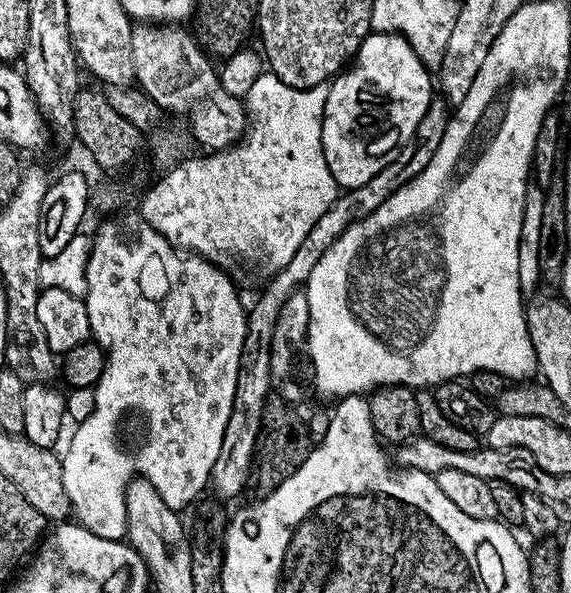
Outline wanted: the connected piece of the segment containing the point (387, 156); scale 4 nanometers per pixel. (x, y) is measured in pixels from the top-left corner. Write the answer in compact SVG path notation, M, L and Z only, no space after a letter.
M398 33L368 35L350 67L330 80L321 125L321 145L329 173L343 189L365 185L369 177L377 177L403 152L433 98L432 72Z

